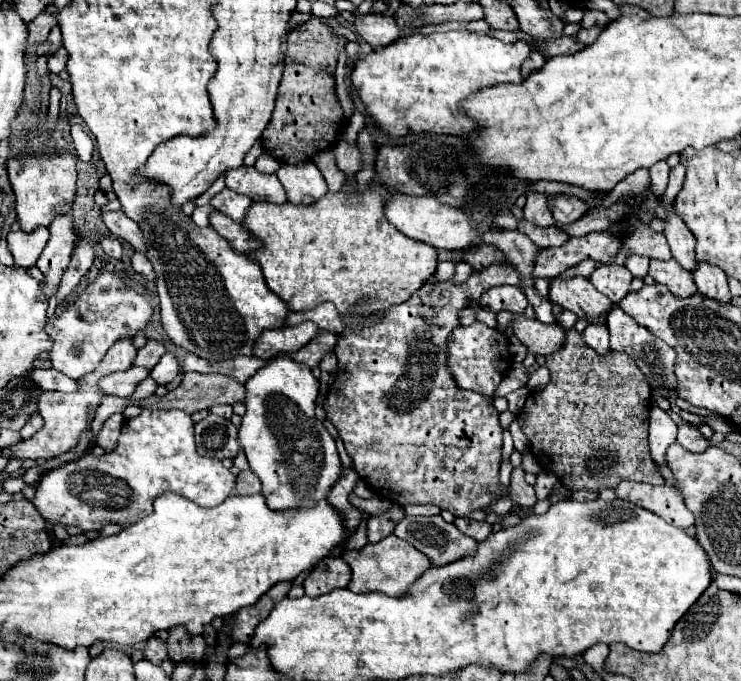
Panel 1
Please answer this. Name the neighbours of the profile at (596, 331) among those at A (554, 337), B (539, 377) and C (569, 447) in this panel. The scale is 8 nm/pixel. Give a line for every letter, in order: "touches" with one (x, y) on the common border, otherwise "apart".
A: apart
B: apart
C: touches (591, 348)

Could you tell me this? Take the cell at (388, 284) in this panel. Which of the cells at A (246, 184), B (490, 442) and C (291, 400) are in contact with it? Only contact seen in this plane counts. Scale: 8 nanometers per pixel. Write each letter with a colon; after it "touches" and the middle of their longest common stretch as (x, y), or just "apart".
A: touches (270, 202)
B: touches (405, 300)
C: apart

